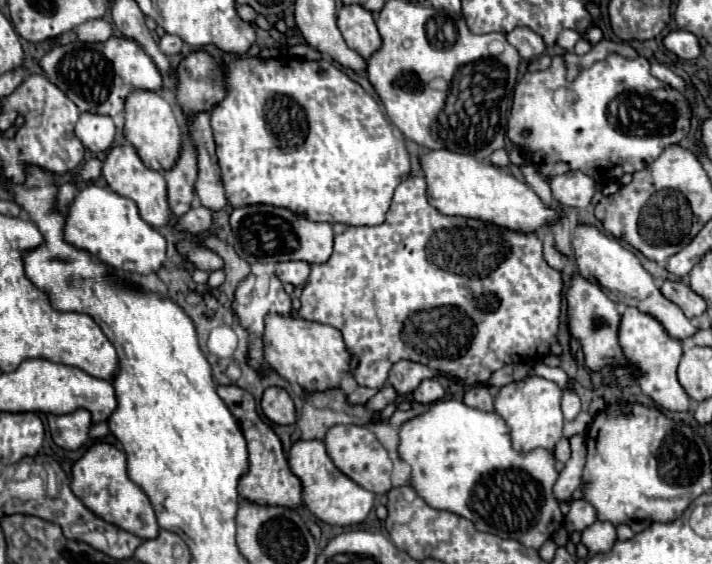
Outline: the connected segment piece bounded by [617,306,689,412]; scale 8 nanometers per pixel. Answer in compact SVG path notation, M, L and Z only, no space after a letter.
M631 306L625 308L625 312L621 314L617 336L619 336L619 344L623 348L625 358L639 372L639 376L633 378L633 384L639 386L643 394L647 394L657 406L661 406L665 410L671 410L671 412L687 410L689 396L677 382L677 366L679 366L679 360L683 354L681 342L671 338L655 318L643 314Z

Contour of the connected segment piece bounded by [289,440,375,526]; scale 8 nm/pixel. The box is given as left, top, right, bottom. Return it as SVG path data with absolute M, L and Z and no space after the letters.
M297 440L289 450L289 466L303 482L303 500L307 508L323 522L333 526L351 526L365 520L369 510L375 506L375 494L361 488L349 480L327 454L327 448L321 440Z

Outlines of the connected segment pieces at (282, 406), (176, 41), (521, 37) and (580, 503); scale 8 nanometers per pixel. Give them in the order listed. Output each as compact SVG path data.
M267 388L261 398L261 410L273 424L293 424L295 406L291 396L283 388Z
M165 34L161 40L159 40L159 46L161 50L167 54L167 56L173 56L173 54L179 54L181 52L181 38L179 36L171 36L171 34Z
M519 26L519 28L511 30L511 32L507 32L505 36L507 36L507 40L519 50L521 58L525 58L525 60L539 58L539 56L545 52L545 42L543 42L543 38L541 38L537 32L533 32L531 28Z
M571 500L571 510L565 516L565 528L585 528L597 520L597 510L585 500Z

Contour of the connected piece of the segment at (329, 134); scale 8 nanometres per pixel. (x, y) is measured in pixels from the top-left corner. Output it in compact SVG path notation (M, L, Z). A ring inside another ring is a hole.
M239 56L223 66L223 84L225 98L211 108L211 128L217 144L217 158L221 166L221 180L225 188L225 198L233 208L241 208L247 204L271 204L279 208L289 208L295 214L301 214L313 222L341 222L345 226L377 226L385 220L395 188L409 178L411 160L405 148L405 138L399 138L389 126L387 118L381 112L381 106L369 96L357 82L353 82L337 64L331 60L283 60L283 58L261 58L261 56Z

